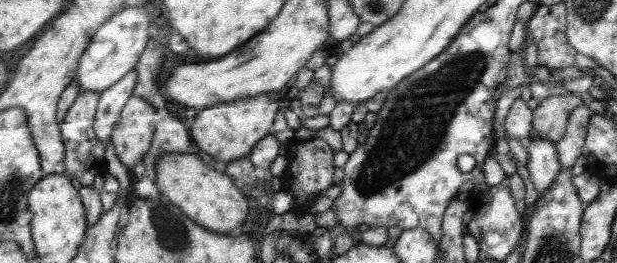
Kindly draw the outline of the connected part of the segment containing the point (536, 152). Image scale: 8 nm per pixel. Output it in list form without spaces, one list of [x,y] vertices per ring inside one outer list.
[[[529,137],[529,143],[524,144],[527,153],[527,167],[529,177],[538,197],[545,195],[553,181],[557,179],[557,173],[563,168],[554,144],[550,140],[533,140]]]

